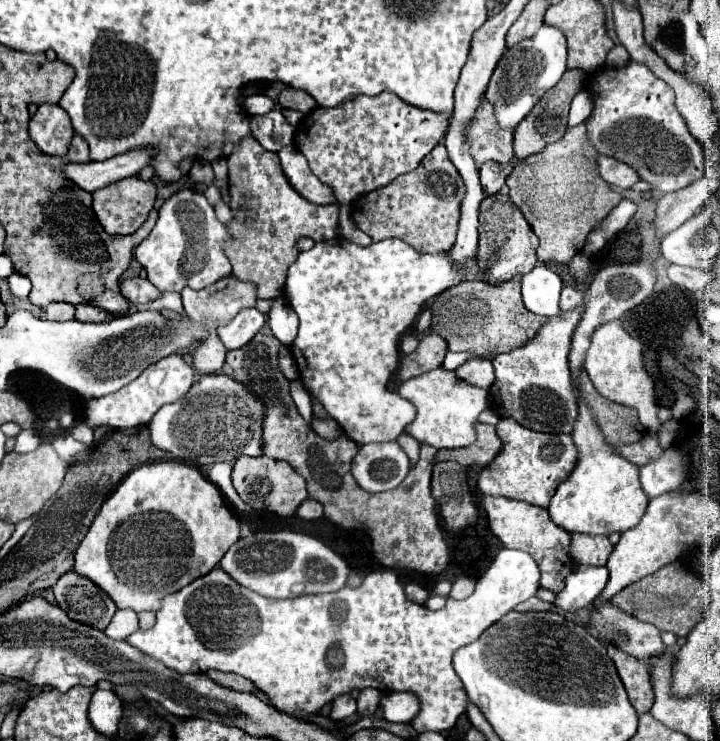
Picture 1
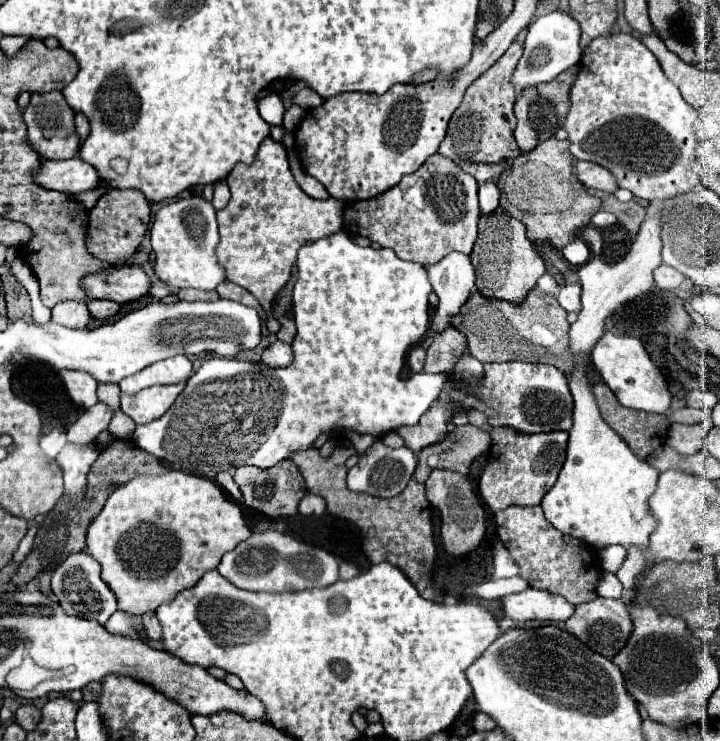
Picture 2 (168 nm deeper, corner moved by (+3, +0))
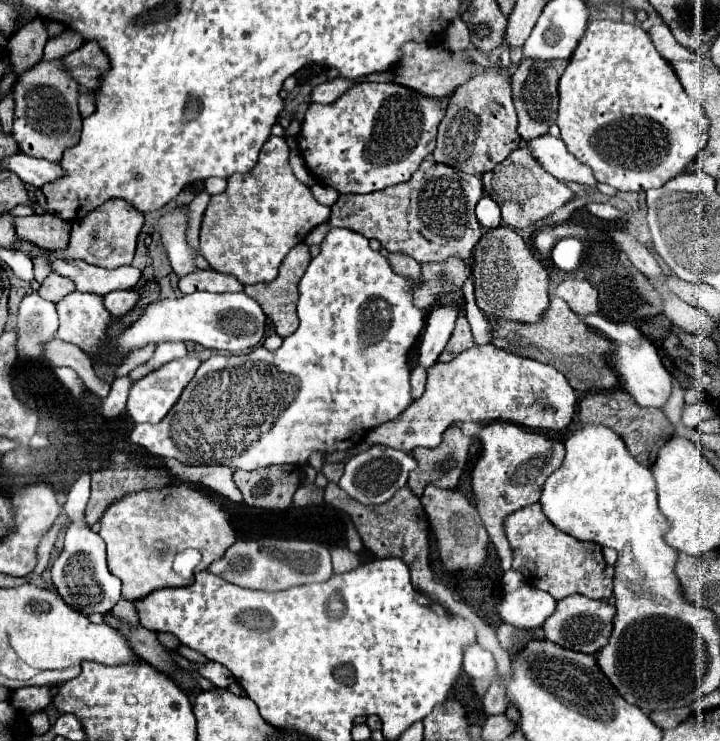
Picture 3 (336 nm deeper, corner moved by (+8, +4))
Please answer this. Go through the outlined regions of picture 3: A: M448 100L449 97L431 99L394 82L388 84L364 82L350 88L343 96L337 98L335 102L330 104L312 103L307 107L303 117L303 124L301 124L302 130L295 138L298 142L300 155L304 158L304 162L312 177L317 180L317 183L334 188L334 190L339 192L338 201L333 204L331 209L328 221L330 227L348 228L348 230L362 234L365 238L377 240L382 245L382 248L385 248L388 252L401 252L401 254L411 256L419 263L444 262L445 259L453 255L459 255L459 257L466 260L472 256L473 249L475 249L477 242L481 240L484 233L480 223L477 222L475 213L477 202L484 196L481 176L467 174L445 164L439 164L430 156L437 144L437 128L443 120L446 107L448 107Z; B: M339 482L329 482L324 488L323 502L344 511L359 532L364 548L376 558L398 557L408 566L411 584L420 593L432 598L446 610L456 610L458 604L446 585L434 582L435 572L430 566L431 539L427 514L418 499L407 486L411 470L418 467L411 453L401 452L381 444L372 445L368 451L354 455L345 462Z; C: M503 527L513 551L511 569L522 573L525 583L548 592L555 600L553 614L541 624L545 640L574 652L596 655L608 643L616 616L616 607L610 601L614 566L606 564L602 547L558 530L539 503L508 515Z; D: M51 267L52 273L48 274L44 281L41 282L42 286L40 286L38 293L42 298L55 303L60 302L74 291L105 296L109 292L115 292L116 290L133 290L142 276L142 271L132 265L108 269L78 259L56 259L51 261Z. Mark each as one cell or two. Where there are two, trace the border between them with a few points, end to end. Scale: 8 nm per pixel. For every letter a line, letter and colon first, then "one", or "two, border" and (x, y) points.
A: two, border (429, 156), (419, 164), (409, 179), (401, 183), (369, 193), (341, 193), (339, 195)
B: two, border (336, 485), (364, 505), (382, 503), (390, 499), (406, 485)
C: two, border (555, 601), (571, 593), (581, 593), (595, 599), (606, 599), (609, 601)
D: two, border (52, 273), (59, 273), (65, 276), (74, 285), (75, 290)

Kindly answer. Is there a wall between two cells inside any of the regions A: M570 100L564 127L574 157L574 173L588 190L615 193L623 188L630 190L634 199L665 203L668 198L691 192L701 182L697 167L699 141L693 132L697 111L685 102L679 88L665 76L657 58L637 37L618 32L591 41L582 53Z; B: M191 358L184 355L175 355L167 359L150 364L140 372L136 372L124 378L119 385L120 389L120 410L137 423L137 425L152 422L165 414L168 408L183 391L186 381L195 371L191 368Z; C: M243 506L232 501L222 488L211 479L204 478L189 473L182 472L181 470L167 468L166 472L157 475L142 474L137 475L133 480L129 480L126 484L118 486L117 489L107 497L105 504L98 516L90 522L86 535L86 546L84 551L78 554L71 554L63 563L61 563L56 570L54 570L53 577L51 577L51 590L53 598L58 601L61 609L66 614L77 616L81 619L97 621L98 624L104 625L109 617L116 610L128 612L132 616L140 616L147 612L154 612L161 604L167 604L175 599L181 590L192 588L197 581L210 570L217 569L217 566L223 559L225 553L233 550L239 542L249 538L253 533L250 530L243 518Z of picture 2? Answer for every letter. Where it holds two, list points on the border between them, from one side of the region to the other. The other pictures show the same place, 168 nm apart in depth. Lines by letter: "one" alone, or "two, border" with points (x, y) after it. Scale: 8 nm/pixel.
A: two, border (574, 159), (593, 161), (602, 165), (614, 175), (619, 187)
B: two, border (185, 381), (171, 384), (155, 384), (131, 395), (121, 396)
C: two, border (83, 552), (91, 557), (99, 566), (100, 578), (115, 596), (117, 609)

